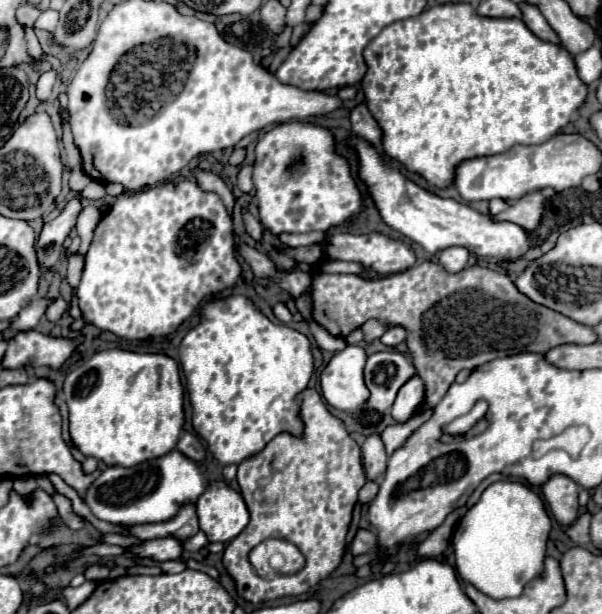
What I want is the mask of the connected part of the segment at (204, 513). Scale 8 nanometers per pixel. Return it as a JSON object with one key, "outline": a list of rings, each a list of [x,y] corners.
{"outline":[[[214,481],[196,503],[200,529],[208,541],[228,543],[242,533],[250,521],[248,507],[242,495],[224,481]]]}

